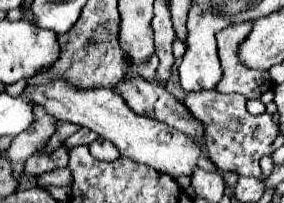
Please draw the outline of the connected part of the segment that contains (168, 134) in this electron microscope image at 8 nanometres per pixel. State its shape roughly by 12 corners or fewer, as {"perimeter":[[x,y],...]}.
{"perimeter":[[67,82],[31,90],[47,114],[91,128],[121,156],[171,178],[203,148],[137,116],[113,88]]}

